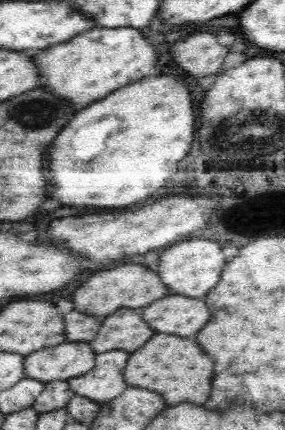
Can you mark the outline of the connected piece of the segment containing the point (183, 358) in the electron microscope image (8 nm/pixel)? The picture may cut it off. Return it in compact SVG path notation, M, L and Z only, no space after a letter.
M154 335L144 347L132 353L124 369L124 379L132 387L146 387L158 391L166 403L176 405L182 401L204 405L212 389L212 359L198 347L196 341L178 335Z

